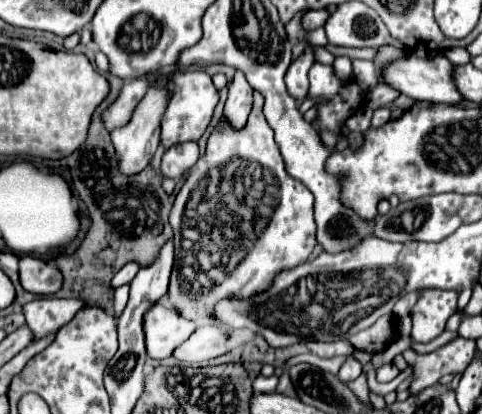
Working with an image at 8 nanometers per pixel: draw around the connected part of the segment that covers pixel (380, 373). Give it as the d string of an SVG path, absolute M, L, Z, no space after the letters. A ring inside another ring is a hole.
M391 363L391 365L383 365L381 369L377 369L377 381L379 383L387 383L391 379L395 379L399 375L399 369Z

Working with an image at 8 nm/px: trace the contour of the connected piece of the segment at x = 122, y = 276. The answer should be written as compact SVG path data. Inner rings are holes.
M129 261L129 263L113 277L113 287L119 287L119 285L123 285L123 283L131 283L131 279L137 275L137 271L139 271L139 263Z

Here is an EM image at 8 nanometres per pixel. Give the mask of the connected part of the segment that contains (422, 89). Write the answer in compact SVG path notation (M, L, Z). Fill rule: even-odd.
M409 55L405 59L399 59L391 65L387 65L383 69L383 81L393 85L395 89L399 89L403 95L407 95L411 99L427 99L433 103L451 103L453 105L453 103L463 101L463 97L455 85L453 71L455 71L455 65L445 55L431 55L425 59Z

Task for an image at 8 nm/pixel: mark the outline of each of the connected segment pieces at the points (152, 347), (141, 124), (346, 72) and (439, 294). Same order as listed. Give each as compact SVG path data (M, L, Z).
M161 301L153 303L143 317L143 333L147 355L151 359L165 359L171 351L183 343L191 331L195 331L195 323L183 319L173 309L165 307Z
M161 75L153 85L151 89L147 91L147 95L143 97L143 101L139 101L139 105L133 109L133 115L129 119L127 125L123 127L117 127L111 131L111 141L115 145L115 151L119 155L119 163L121 163L121 171L127 173L127 175L133 175L133 173L139 173L143 171L155 149L159 147L159 135L161 135L161 119L163 119L163 113L169 105L169 75Z
M345 55L337 57L335 63L333 63L333 67L335 67L335 73L337 73L341 79L349 79L349 77L351 77L351 59L349 59L349 57L345 57Z
M425 289L411 309L413 333L417 343L429 343L443 333L447 319L457 311L457 291Z

